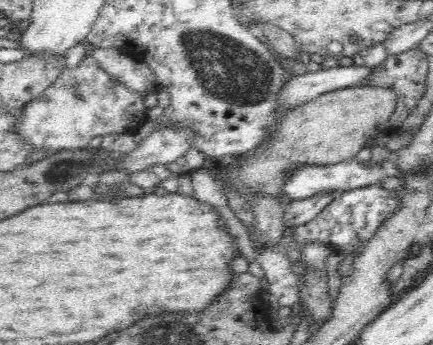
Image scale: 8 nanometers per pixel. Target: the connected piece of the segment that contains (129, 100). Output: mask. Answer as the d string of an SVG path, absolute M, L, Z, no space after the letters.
M90 55L77 68L66 67L41 98L25 104L20 117L16 118L16 129L22 140L33 149L83 149L89 147L94 136L135 134L147 120L148 107L147 99L117 83Z

